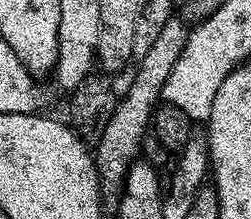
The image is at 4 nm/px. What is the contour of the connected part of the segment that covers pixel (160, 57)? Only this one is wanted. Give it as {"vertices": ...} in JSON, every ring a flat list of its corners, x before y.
{"vertices":[[173,16,168,20,165,28,161,28,157,40,153,40,153,48,149,48,149,52,145,52,145,56,138,59,134,67,135,79,128,84,124,94,122,91,121,97,115,103,113,116,109,116,109,124,105,124,105,132,93,150,95,167,99,169,99,188,104,203,114,203,120,197,129,168,140,157,139,145,142,144,143,137,149,134,155,108,161,102,163,85,169,78,169,72,173,72,173,64,177,64,177,56,181,56,185,48,188,33,189,26,186,26,179,16]]}

